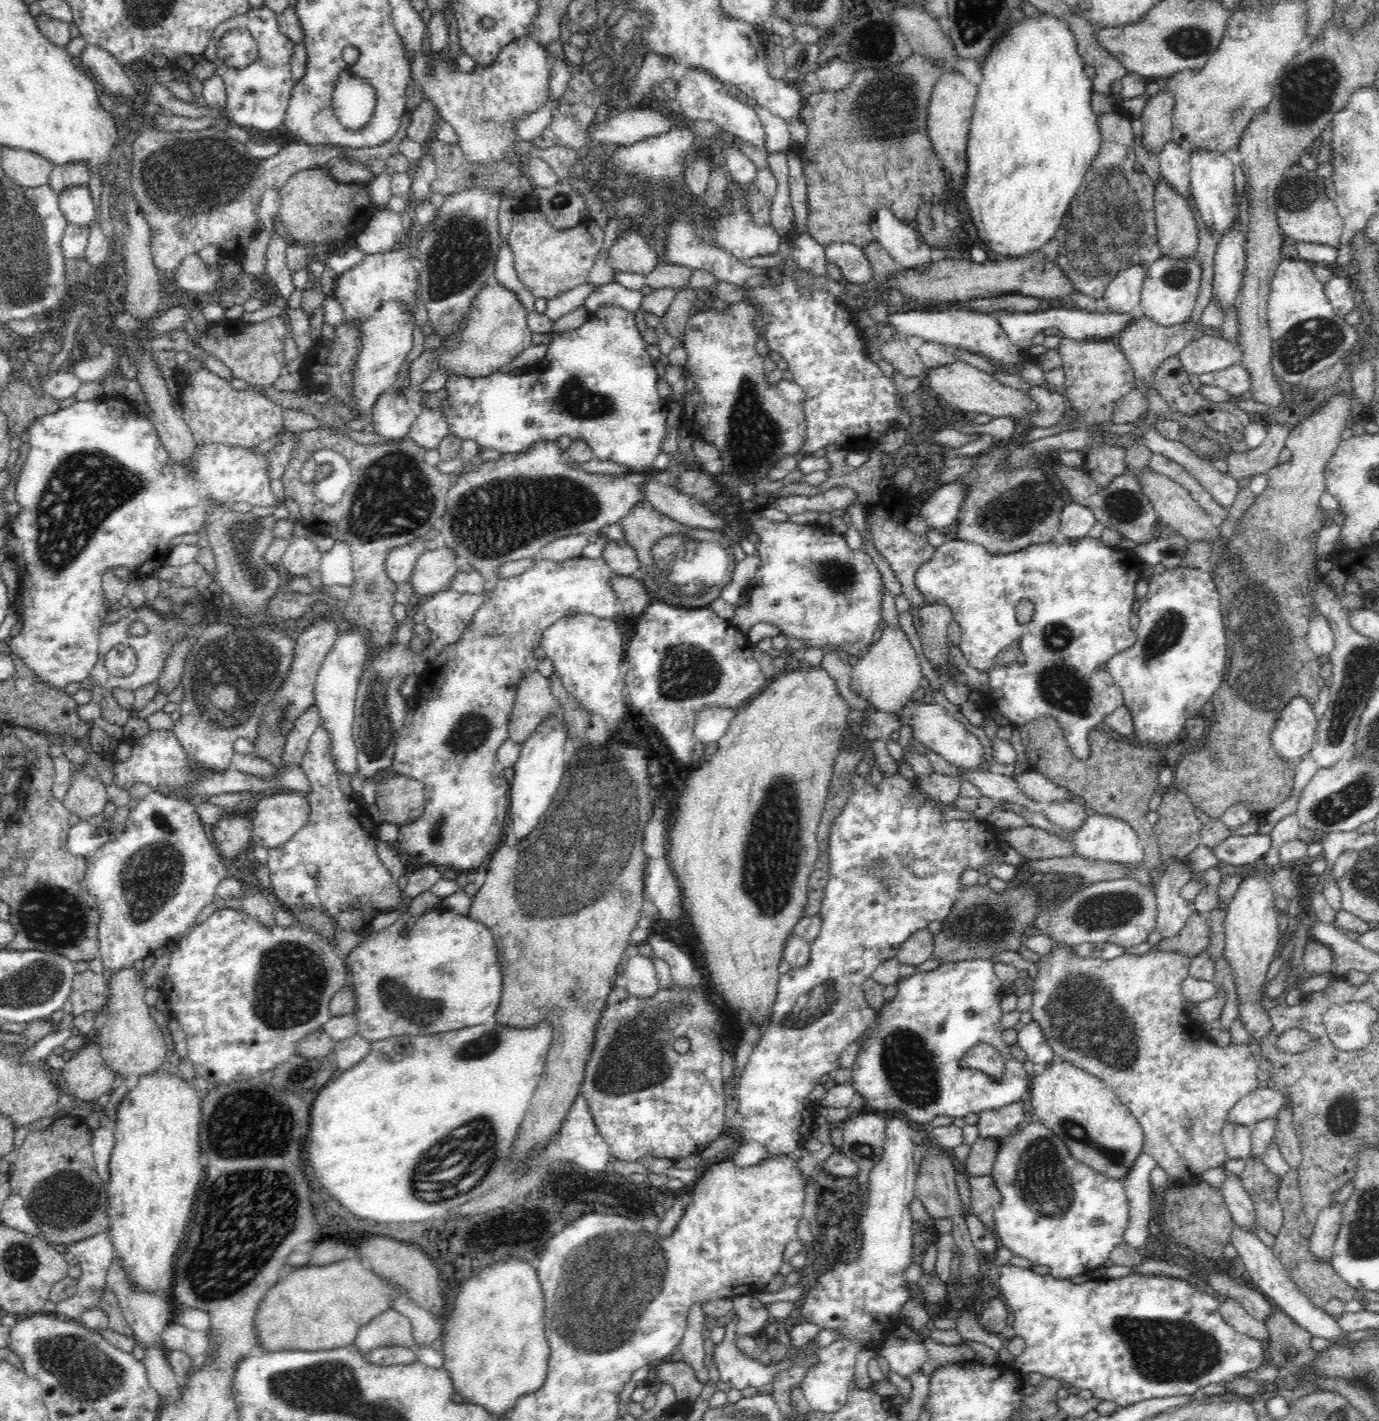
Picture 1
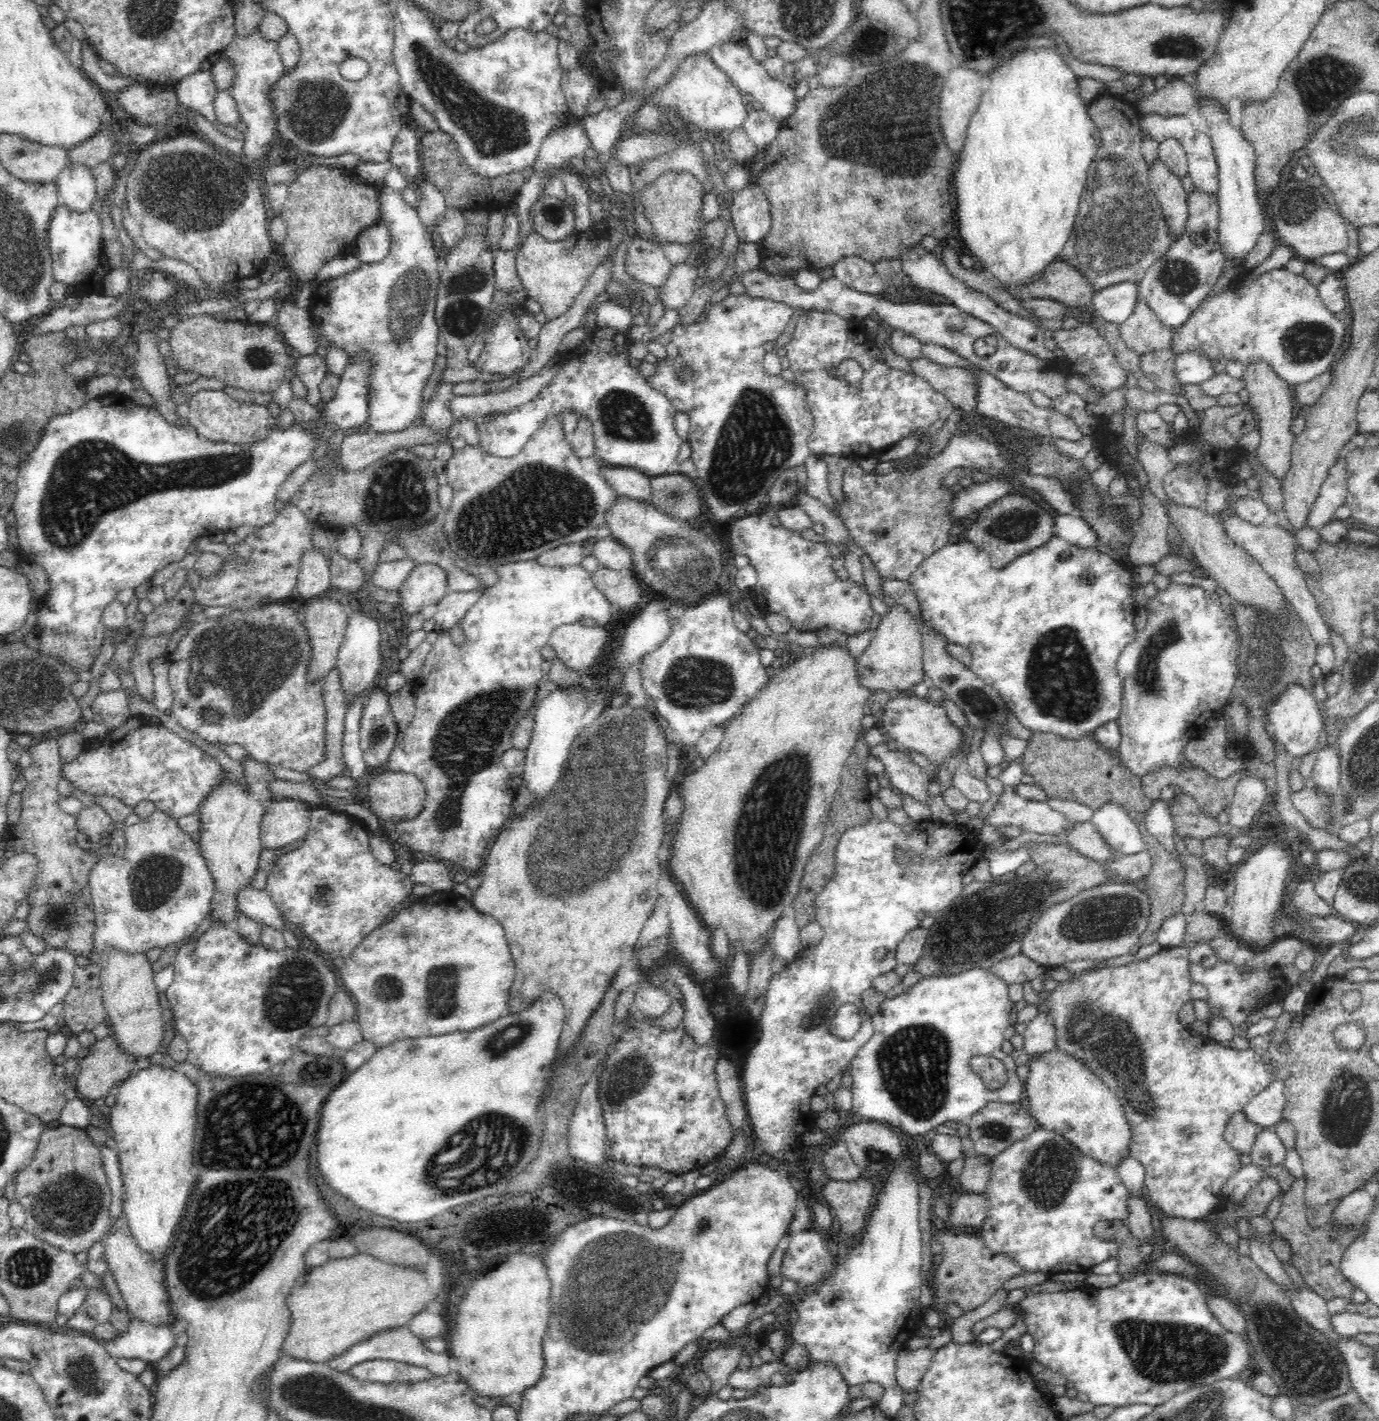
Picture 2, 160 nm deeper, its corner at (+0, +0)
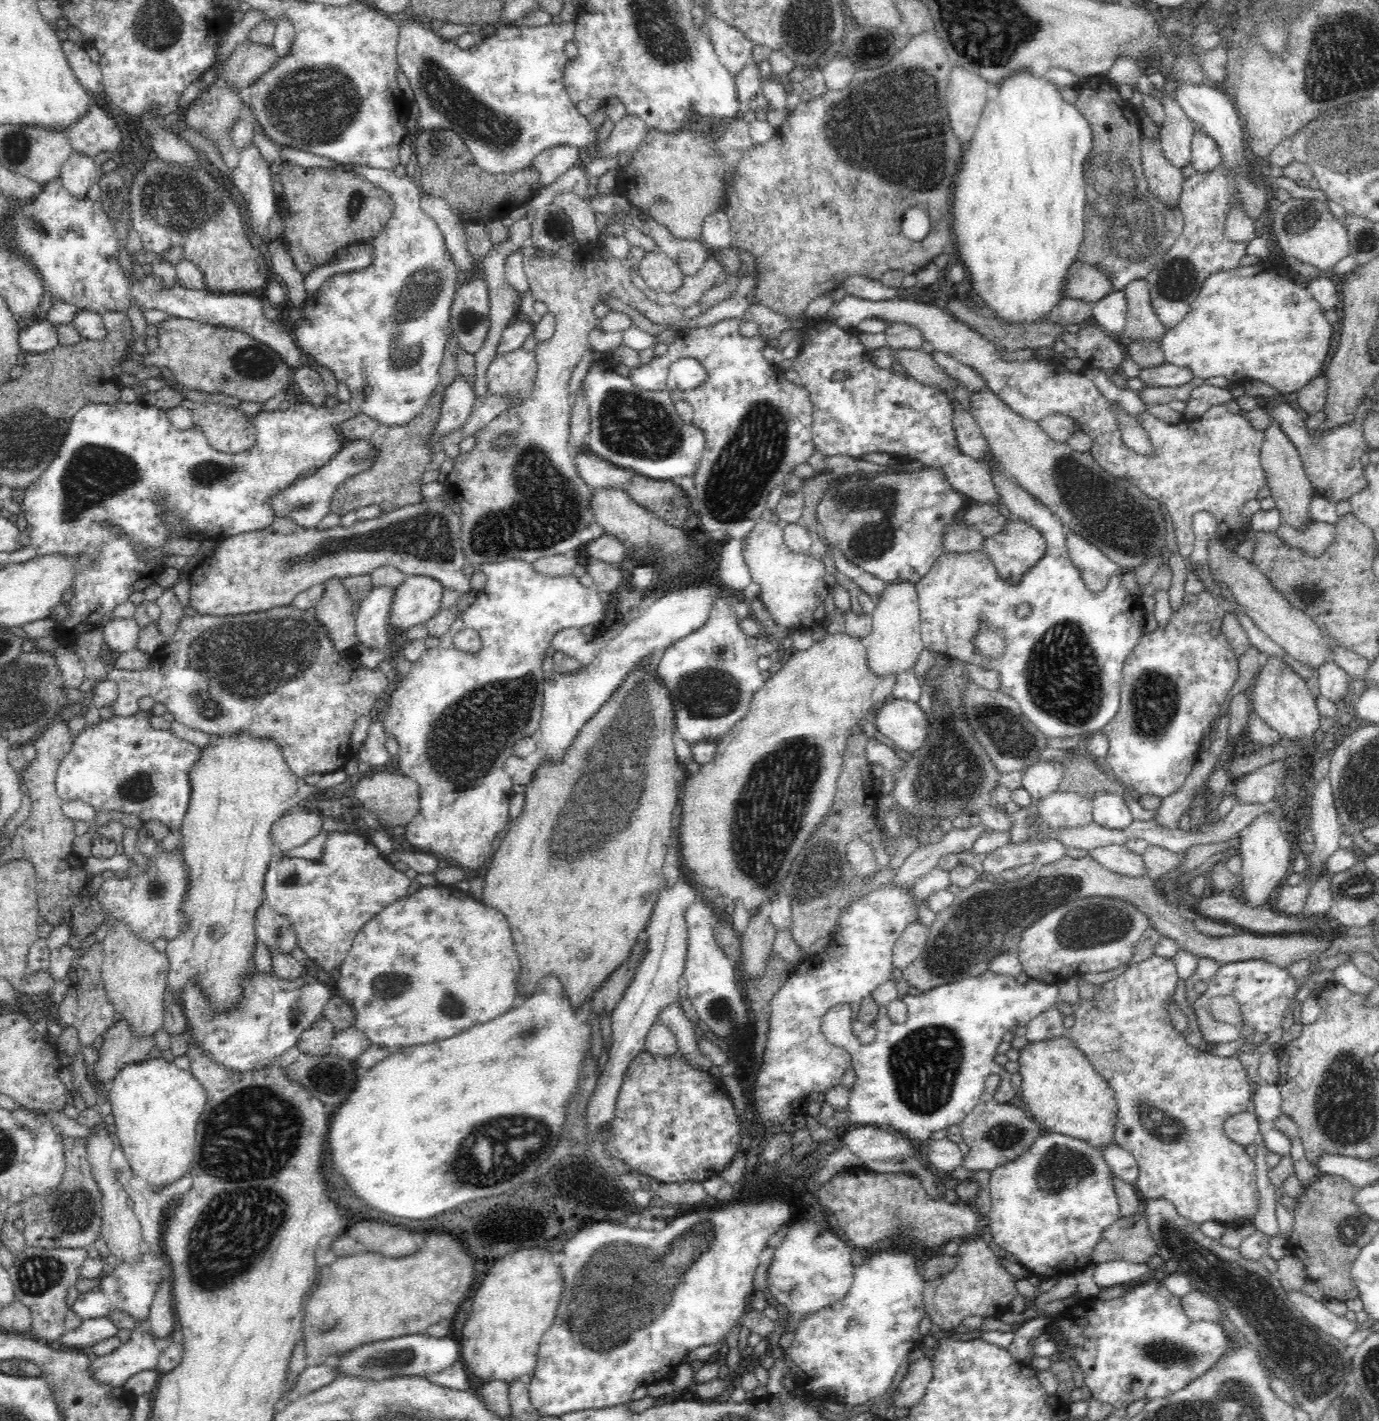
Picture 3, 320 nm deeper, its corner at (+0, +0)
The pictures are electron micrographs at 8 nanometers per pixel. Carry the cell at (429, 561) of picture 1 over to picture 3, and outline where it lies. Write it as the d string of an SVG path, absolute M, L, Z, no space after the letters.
M412 575L396 588L388 630L396 636L398 629L426 623L440 610L444 587L433 576Z

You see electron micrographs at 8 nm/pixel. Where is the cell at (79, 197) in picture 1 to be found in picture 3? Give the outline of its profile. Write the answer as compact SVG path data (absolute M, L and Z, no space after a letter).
M74 151L61 166L60 178L66 190L76 197L86 197L88 189L97 183L100 172L88 153Z

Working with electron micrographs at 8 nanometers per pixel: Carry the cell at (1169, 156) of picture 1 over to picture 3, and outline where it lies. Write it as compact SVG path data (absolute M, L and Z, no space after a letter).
M1148 74L1138 77L1138 89L1142 94L1151 95L1164 107L1166 116L1159 127L1159 146L1170 164L1180 169L1190 163L1191 142L1194 138L1194 122L1177 104L1173 96L1154 88Z

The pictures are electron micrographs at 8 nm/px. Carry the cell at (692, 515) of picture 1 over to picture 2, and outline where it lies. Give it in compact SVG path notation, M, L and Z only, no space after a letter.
M603 465L600 468L600 476L609 480L608 483L618 495L650 504L650 496L652 496L650 476L626 467L606 468Z

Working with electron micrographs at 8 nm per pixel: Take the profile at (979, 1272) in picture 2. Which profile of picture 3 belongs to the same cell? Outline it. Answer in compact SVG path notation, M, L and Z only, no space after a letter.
M977 1234L970 1239L959 1241L955 1255L958 1262L952 1272L925 1281L923 1301L931 1324L939 1326L945 1334L950 1334L968 1316L1010 1317L1012 1300L1018 1296L1014 1287L1016 1279L998 1263L996 1252Z

